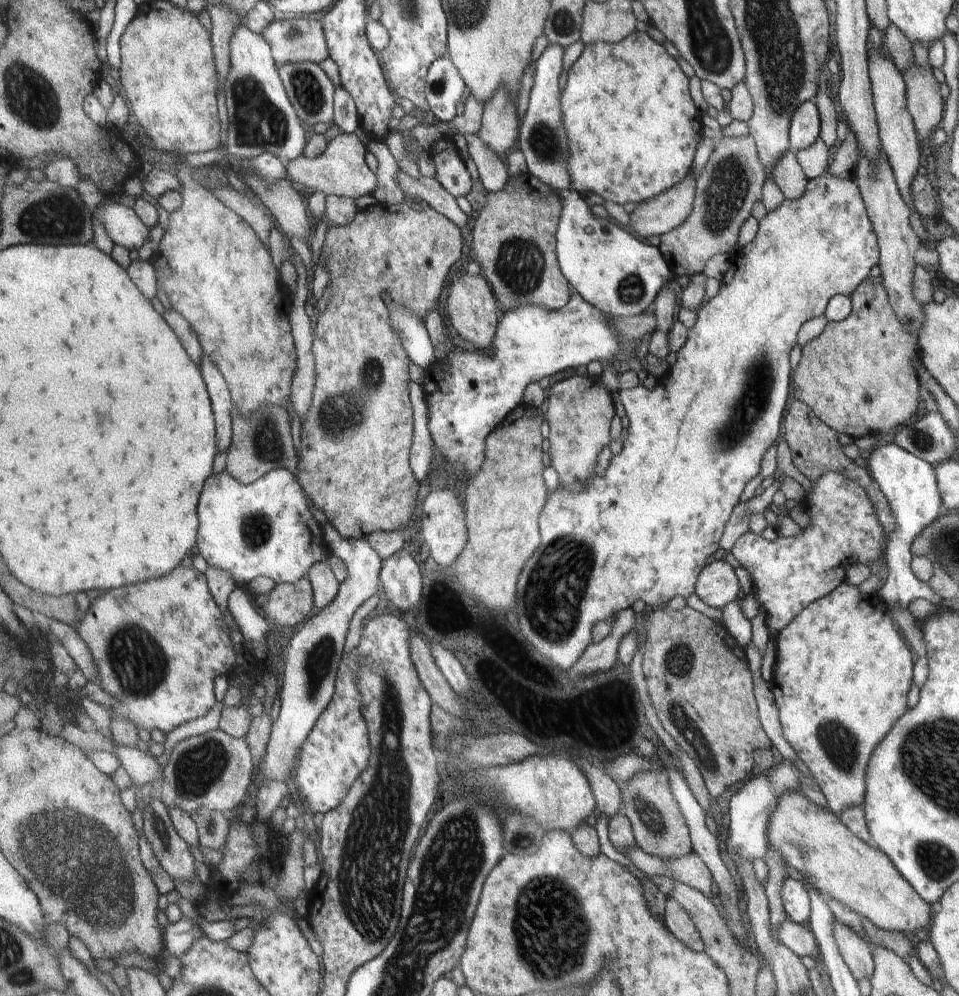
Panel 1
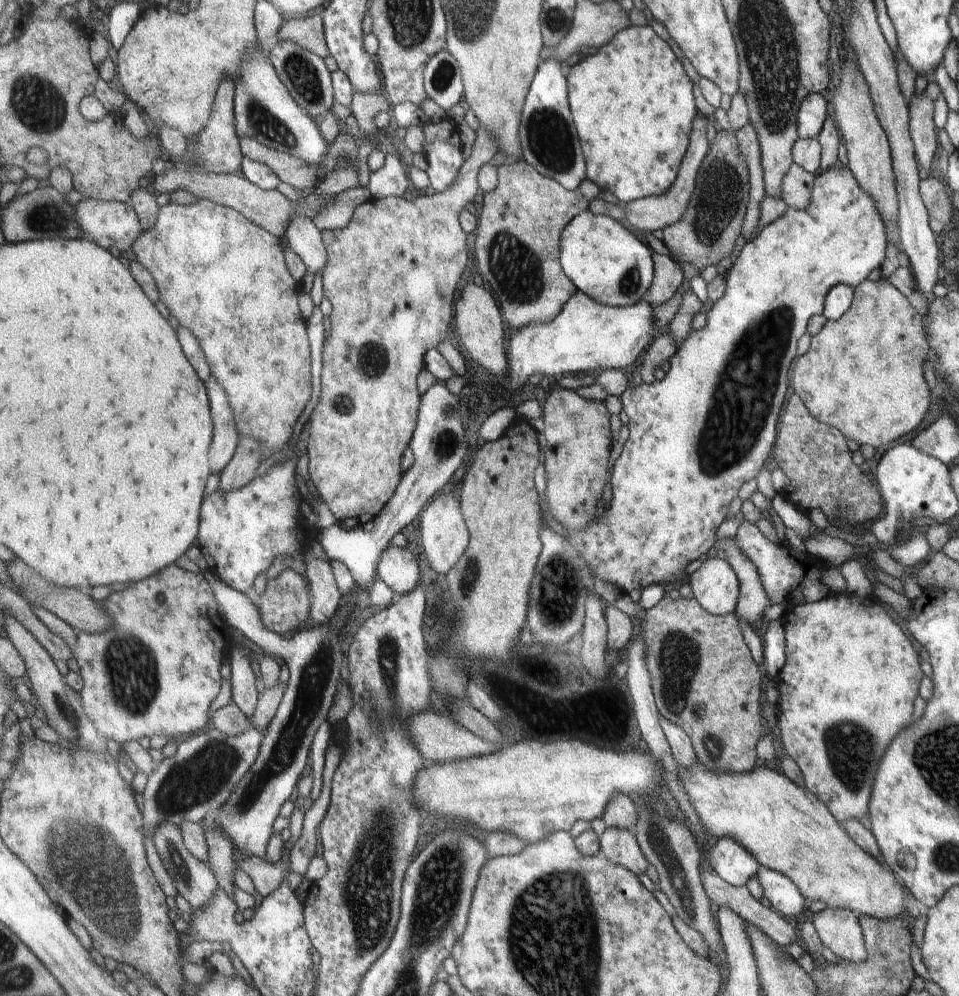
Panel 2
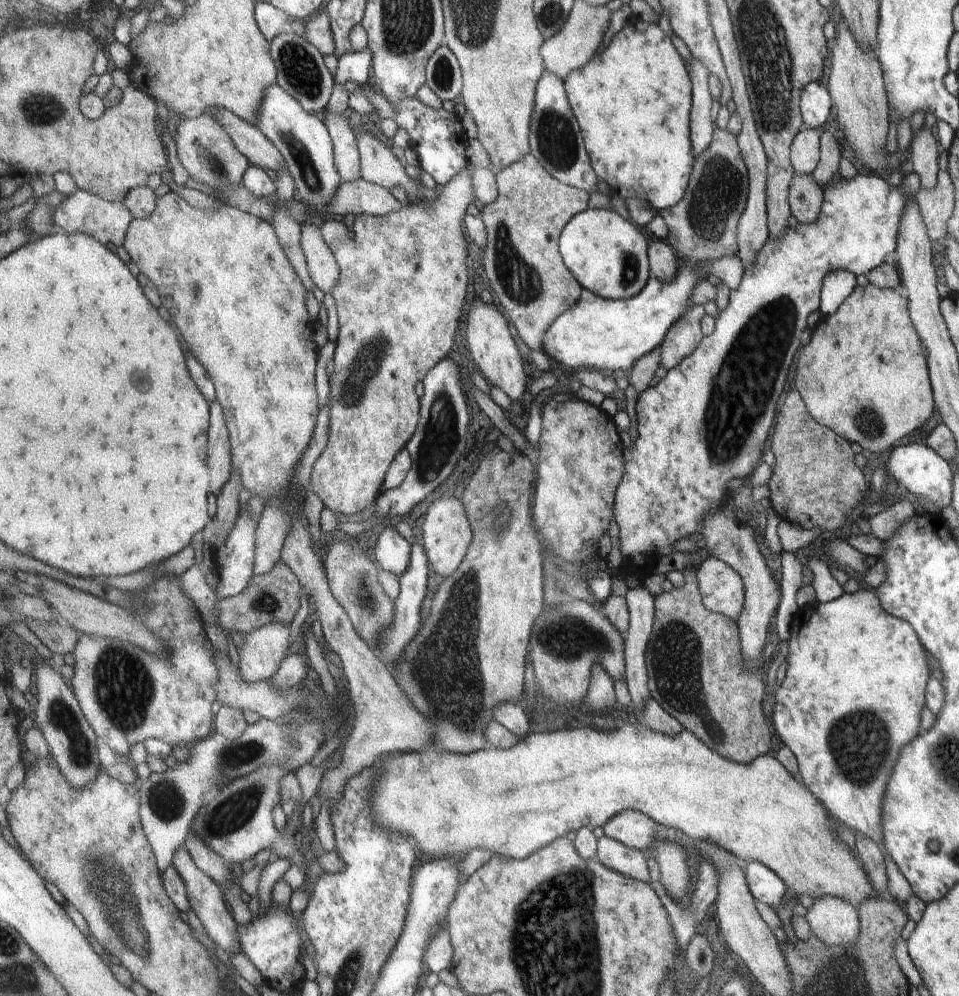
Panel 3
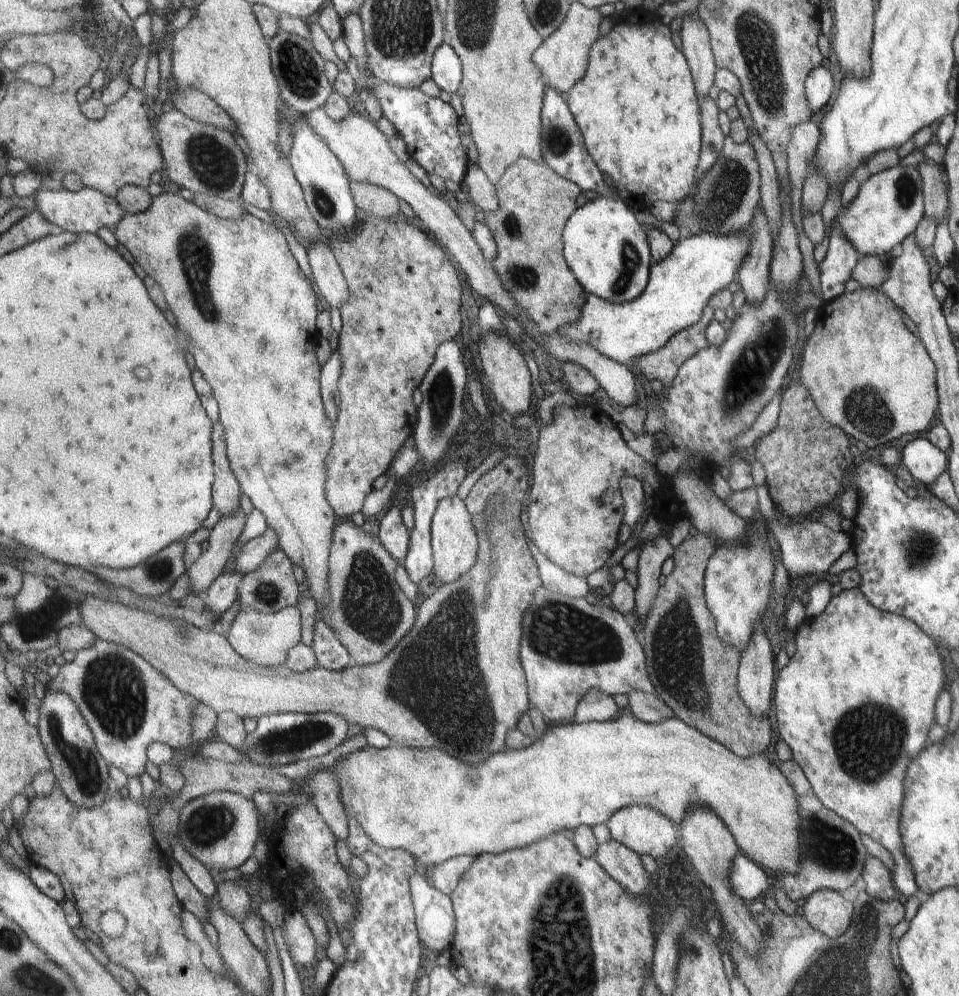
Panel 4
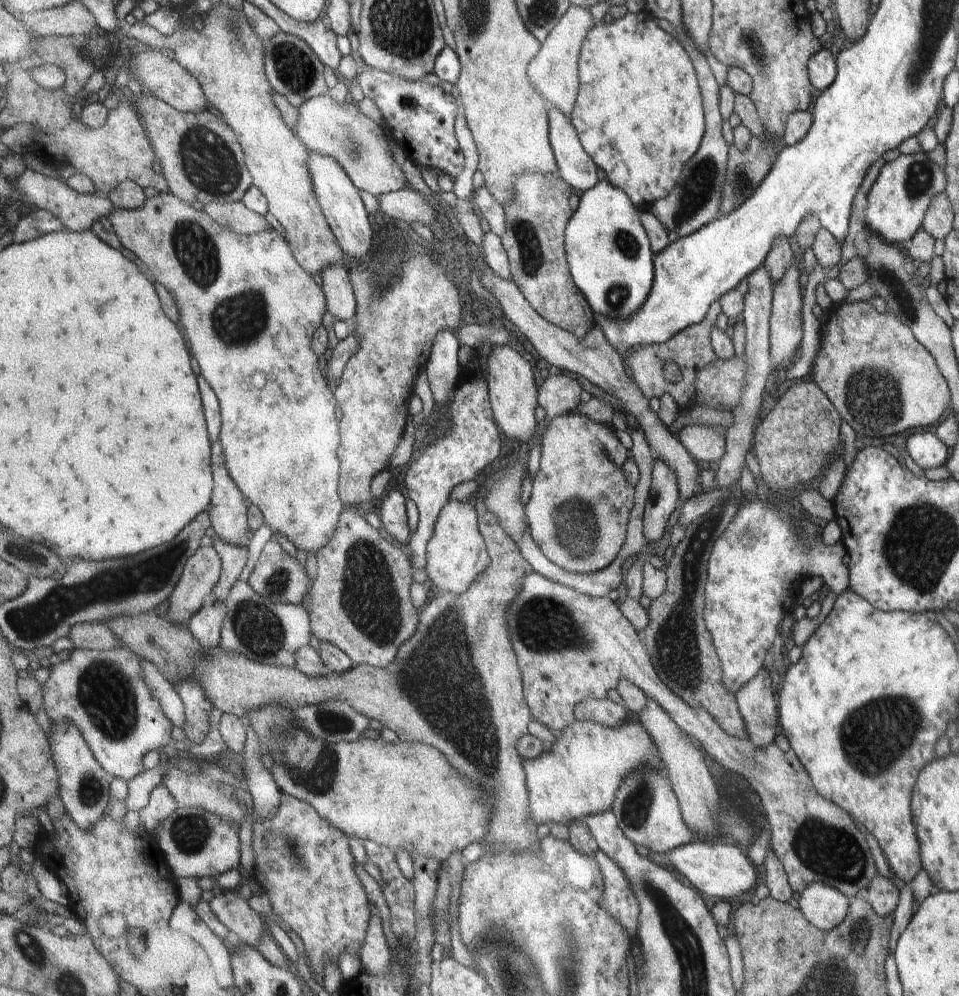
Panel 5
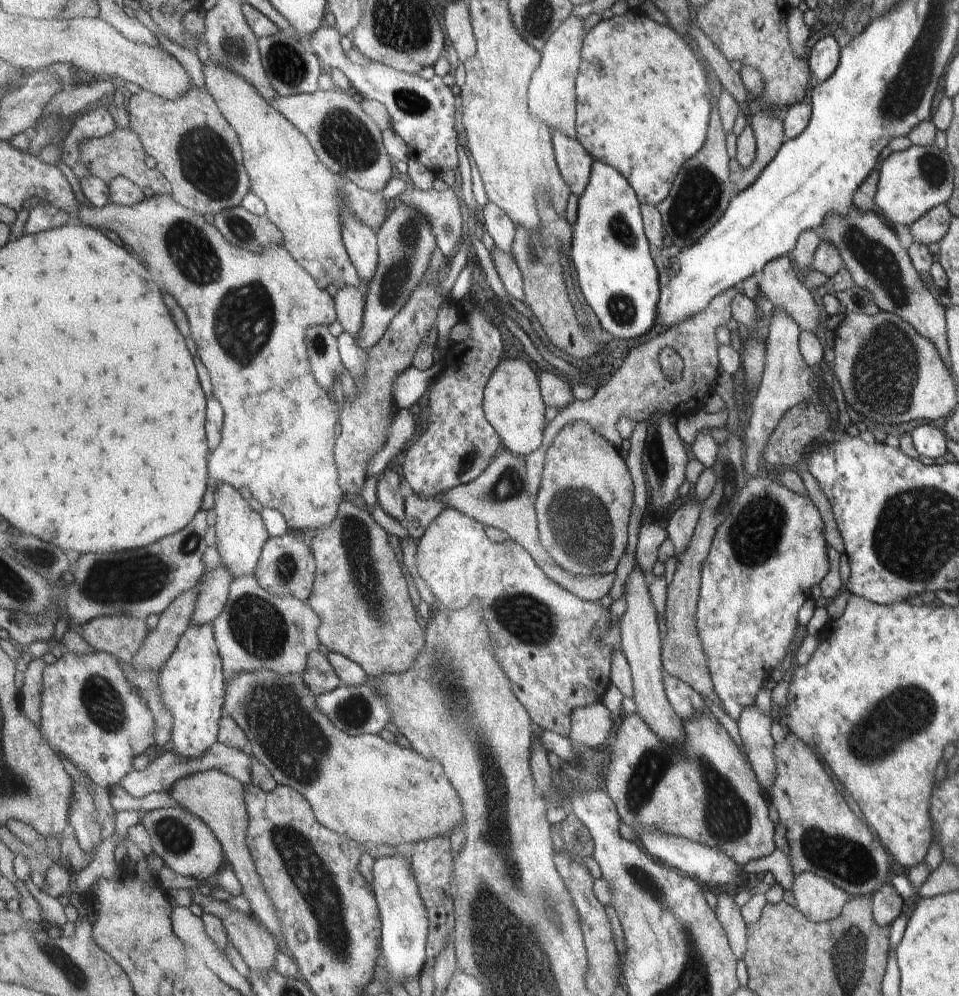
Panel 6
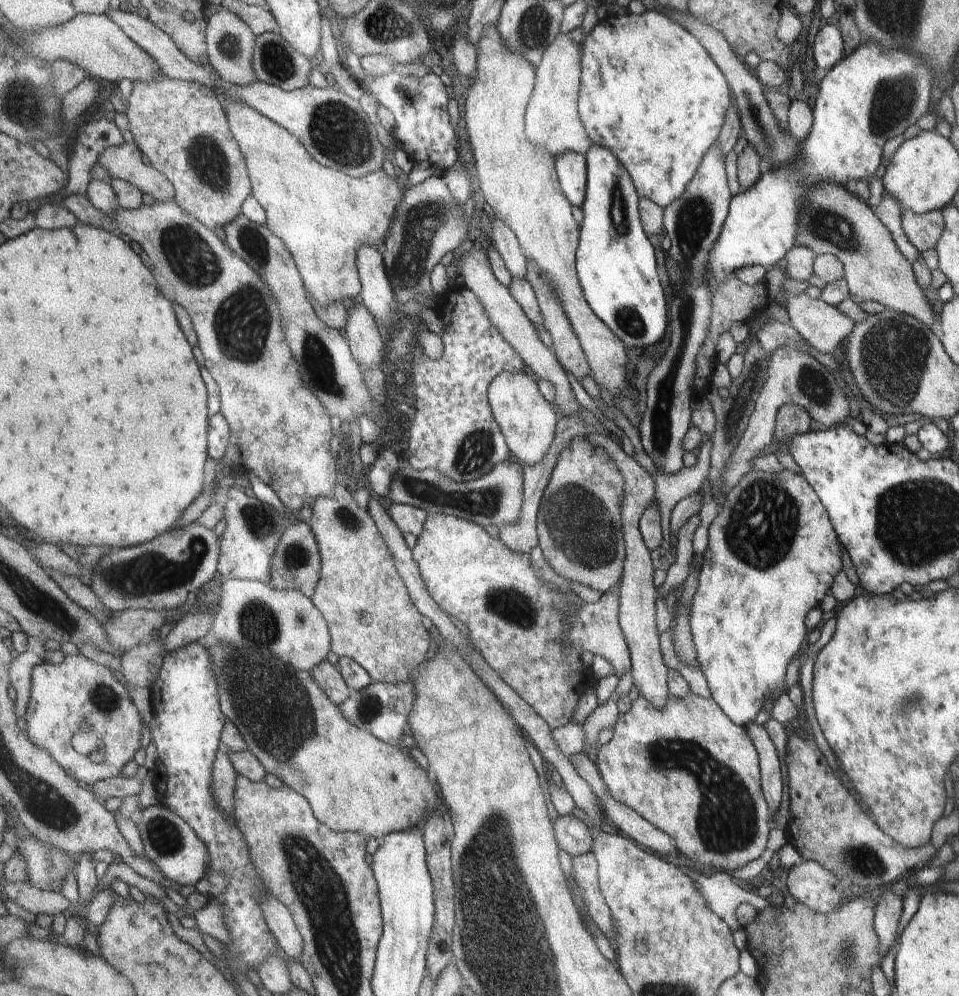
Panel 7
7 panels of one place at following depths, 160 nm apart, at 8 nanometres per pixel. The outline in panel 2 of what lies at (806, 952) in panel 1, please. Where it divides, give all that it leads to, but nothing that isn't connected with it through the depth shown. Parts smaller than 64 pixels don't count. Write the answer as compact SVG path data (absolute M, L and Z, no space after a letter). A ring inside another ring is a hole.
M703 858L702 863L699 863L699 870L702 878L702 885L703 888L706 889L707 896L710 897L713 902L716 902L719 907L727 905L727 908L730 908L734 913L738 913L745 923L749 923L757 929L762 930L762 932L779 946L779 948L784 948L787 944L795 942L798 936L789 923L783 920L783 917L777 916L775 910L766 905L765 902L753 899L745 885L735 888L723 882L713 870L710 869L709 863L705 858Z

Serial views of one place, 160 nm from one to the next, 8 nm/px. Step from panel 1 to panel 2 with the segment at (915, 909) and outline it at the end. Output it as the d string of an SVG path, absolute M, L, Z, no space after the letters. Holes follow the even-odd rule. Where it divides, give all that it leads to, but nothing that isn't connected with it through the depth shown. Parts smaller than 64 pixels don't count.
M697 758L691 769L678 763L679 774L686 793L697 809L705 834L735 839L758 864L785 875L809 901L821 901L828 907L849 909L856 915L887 920L901 916L905 910L906 889L895 875L879 864L869 853L861 850L836 822L825 805L806 787L795 786L785 775L778 774L766 763L748 773L714 773Z

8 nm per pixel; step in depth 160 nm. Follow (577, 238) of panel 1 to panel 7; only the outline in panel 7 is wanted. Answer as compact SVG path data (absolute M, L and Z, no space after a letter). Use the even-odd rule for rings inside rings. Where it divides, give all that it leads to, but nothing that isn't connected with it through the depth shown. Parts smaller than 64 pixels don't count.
M594 144L586 160L588 188L577 260L583 293L595 314L629 349L647 348L667 332L668 300L659 280L655 248L642 224L638 189L611 148Z

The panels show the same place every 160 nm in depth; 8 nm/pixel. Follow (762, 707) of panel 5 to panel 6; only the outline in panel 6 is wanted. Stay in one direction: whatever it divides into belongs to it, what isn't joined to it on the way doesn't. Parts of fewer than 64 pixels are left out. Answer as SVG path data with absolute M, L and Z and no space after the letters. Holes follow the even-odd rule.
M755 705L744 709L736 722L741 744L746 749L751 768L754 769L759 785L763 786L767 796L772 794L775 774L774 743L769 734L771 722L770 715L761 714Z

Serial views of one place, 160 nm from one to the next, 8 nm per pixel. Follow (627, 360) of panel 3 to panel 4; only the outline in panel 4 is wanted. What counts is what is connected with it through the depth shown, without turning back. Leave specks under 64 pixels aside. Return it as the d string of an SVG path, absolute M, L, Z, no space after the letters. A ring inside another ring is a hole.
M749 228L725 236L699 233L689 238L681 237L671 254L662 263L653 263L650 268L648 287L638 299L617 304L588 293L581 320L578 323L564 324L555 334L562 337L563 341L572 341L580 345L585 342L592 344L600 353L603 353L603 356L611 357L625 366L629 365L631 360L637 360L649 353L657 352L678 332L699 322L702 312L714 292L732 285L739 266L743 264L743 260L749 254L751 238L753 238L753 233Z

